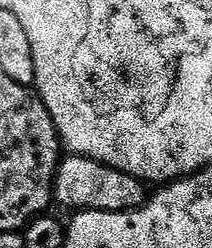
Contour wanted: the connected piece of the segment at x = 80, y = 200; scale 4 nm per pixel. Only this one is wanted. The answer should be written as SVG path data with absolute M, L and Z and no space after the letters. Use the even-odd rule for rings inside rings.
M68 155L59 165L55 176L54 199L59 200L70 210L85 212L129 212L143 207L149 199L144 181L125 174L121 170L109 167L84 156ZM144 188L144 189L143 189Z

